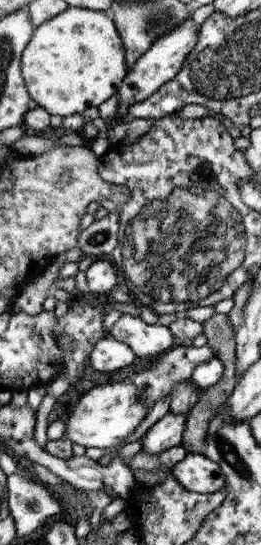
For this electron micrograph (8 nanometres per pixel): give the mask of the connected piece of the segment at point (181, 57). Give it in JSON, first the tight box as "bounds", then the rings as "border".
{"bounds":[116,17,198,105],"border":[[[190,17],[188,20],[184,20],[182,24],[178,24],[176,28],[172,28],[170,32],[166,32],[156,42],[152,42],[152,46],[134,62],[132,69],[127,72],[120,83],[116,91],[119,102],[131,105],[143,101],[148,98],[148,95],[156,92],[156,89],[159,89],[164,82],[170,82],[172,78],[175,78],[176,74],[180,72],[186,56],[196,45],[198,36],[194,31],[194,22]]]}

